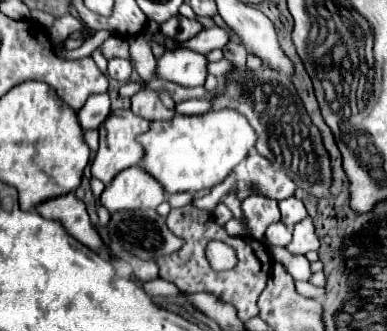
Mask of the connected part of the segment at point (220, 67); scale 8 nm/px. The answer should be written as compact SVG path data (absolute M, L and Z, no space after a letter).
M222 59L222 61L218 62L208 63L208 73L216 75L218 79L222 79L226 73L230 73L230 69L232 69L232 63L230 63L230 61L226 61L226 59Z

